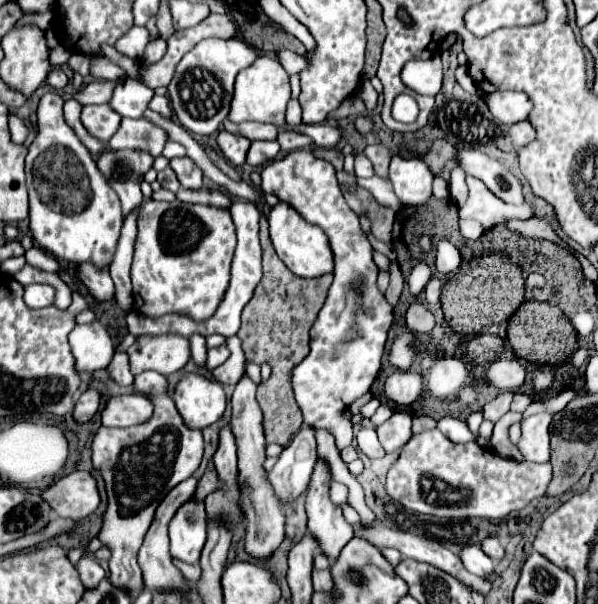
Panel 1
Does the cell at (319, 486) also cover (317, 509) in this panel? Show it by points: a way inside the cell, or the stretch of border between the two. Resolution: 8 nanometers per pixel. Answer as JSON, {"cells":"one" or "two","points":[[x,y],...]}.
{"cells":"one","points":[[316,498]]}

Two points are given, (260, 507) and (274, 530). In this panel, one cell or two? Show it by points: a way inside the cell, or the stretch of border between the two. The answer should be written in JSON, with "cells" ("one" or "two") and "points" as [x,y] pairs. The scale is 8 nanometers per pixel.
{"cells":"one","points":[[265,520]]}

